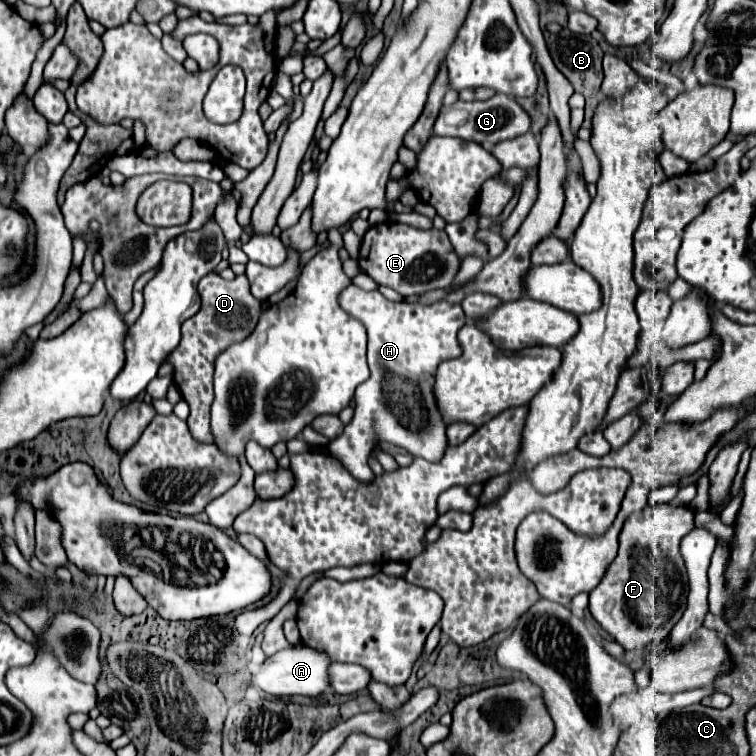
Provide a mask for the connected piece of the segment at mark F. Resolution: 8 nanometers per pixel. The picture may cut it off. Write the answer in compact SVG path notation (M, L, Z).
M648 505L640 513L632 513L620 533L620 549L604 579L596 589L590 591L590 613L592 617L624 647L624 649L646 649L652 643L662 643L672 627L682 617L686 609L686 567L678 553L680 539L694 529L694 511L690 507L672 507L664 505Z

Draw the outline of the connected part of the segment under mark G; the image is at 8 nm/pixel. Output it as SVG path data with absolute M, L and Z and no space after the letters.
M496 93L486 101L474 101L474 103L456 101L452 103L452 121L448 121L446 109L442 109L434 125L434 135L448 135L448 137L460 137L464 141L476 141L486 149L528 131L530 131L530 115L518 105L514 97L504 93Z

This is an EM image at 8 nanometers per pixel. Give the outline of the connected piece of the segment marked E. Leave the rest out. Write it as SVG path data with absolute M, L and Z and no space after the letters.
M378 223L372 225L362 237L360 269L370 275L378 285L386 285L398 291L402 297L420 295L430 289L444 289L452 283L460 269L460 259L456 257L452 243L444 231L438 229L416 229L404 223Z

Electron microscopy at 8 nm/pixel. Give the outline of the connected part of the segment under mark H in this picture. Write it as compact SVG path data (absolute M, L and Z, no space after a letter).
M356 285L340 293L340 303L346 313L362 321L368 333L368 367L370 379L356 389L354 419L344 427L344 433L330 443L332 457L338 457L358 481L374 477L362 463L368 461L374 441L390 441L406 447L414 457L438 463L446 451L446 425L438 413L432 393L434 373L446 359L458 357L458 331L466 323L460 305L436 301L428 307L408 301L392 303L380 291L364 291Z

